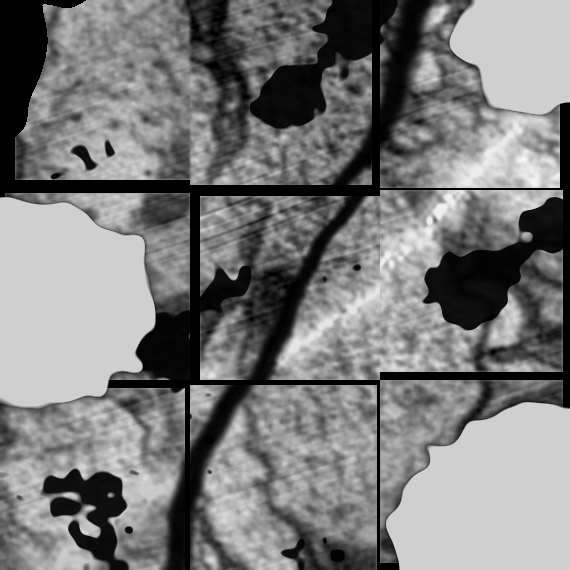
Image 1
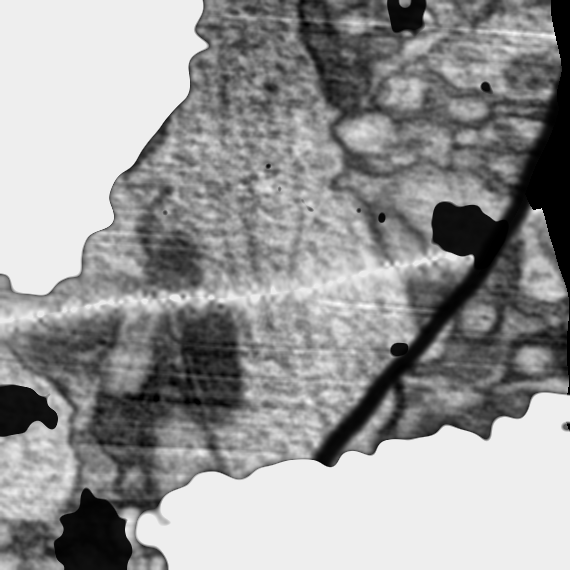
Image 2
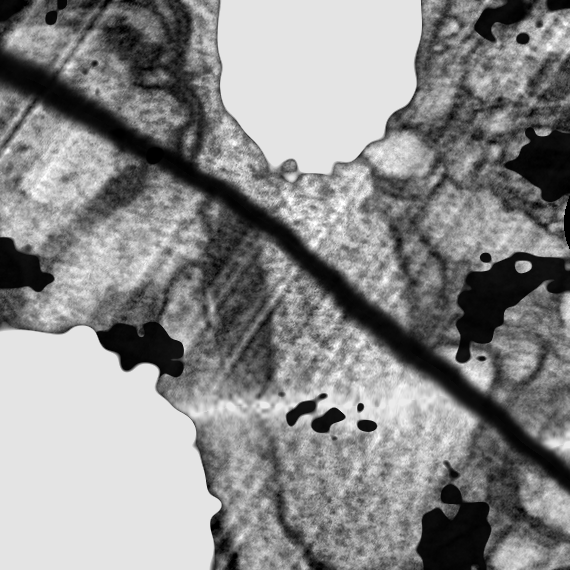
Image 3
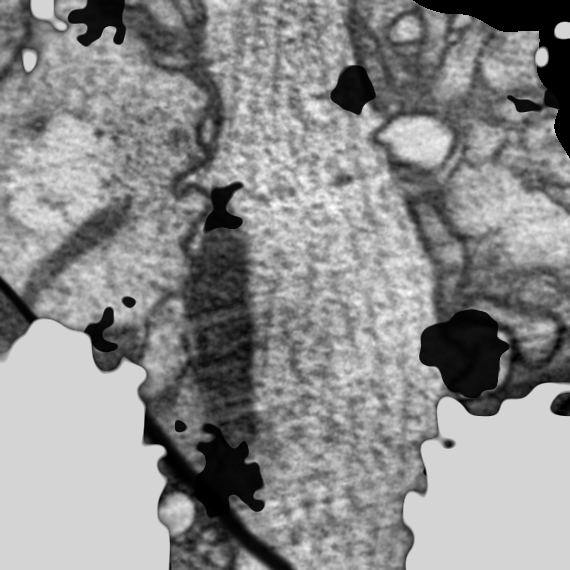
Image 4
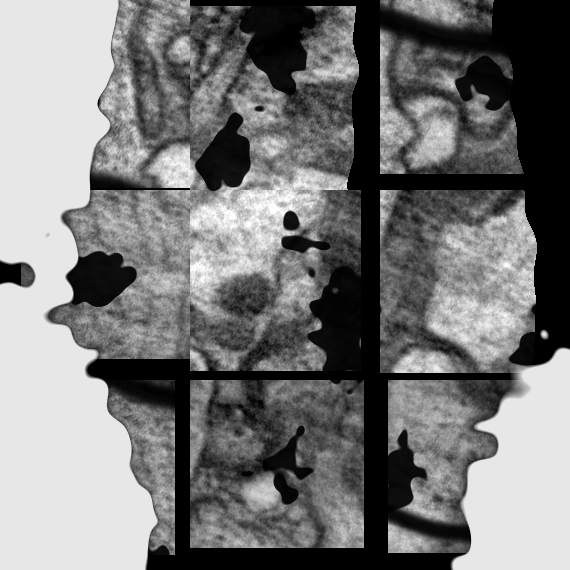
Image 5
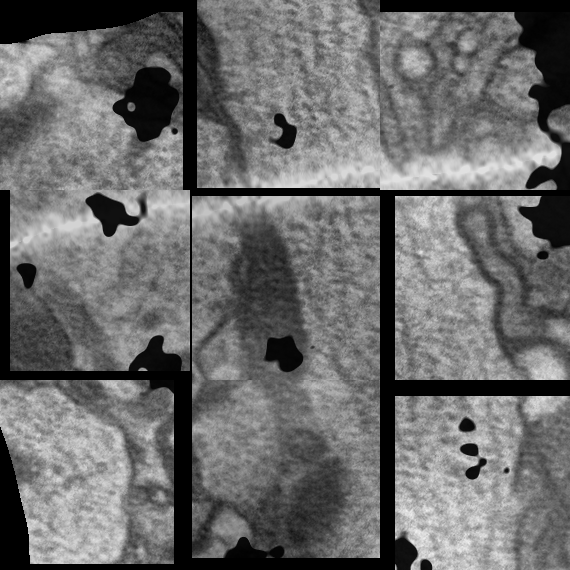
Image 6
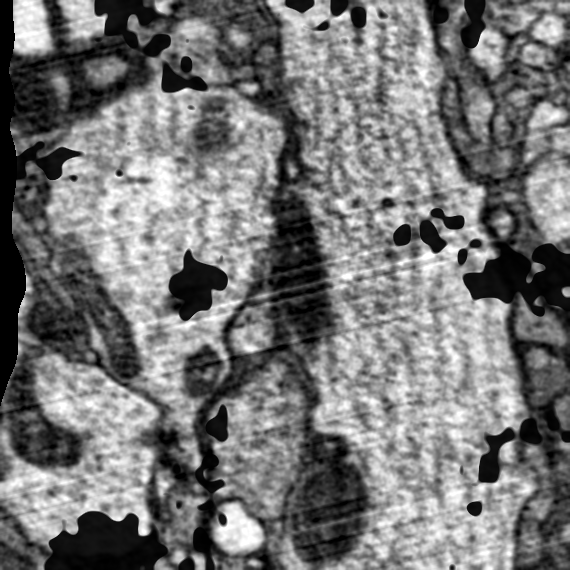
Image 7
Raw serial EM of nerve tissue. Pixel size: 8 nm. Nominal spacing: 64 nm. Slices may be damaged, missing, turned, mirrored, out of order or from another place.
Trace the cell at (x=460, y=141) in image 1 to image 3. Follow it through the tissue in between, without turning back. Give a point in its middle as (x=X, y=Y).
(x=463, y=157)

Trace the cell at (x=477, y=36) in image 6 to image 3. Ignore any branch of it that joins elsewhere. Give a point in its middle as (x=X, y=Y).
(x=450, y=27)

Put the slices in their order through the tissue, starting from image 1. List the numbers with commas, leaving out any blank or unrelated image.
1, 2, 3, 4, 5, 6, 7

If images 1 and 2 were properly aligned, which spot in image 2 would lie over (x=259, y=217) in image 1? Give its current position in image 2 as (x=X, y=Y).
(x=158, y=201)

